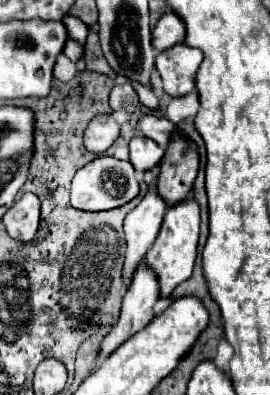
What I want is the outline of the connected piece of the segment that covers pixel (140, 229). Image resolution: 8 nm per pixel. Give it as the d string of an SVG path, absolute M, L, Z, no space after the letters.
M149 186L149 192L141 200L141 204L133 212L127 214L127 218L123 222L125 244L127 244L125 264L123 264L125 288L131 286L131 280L137 272L141 260L145 258L149 248L153 246L153 242L161 230L161 222L163 222L165 212L167 212L167 206L161 200L161 196L157 196L157 188Z

